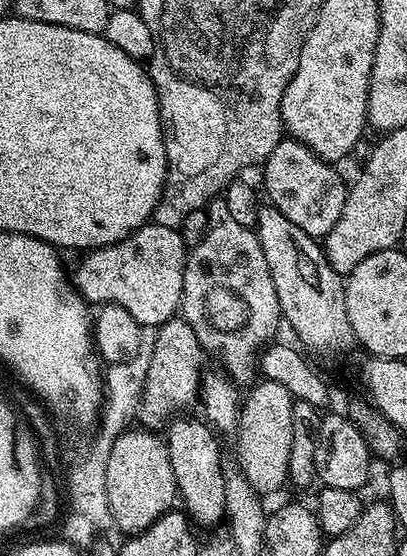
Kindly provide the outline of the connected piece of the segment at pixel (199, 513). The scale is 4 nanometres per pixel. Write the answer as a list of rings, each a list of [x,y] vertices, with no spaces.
[[[175,417],[165,427],[167,456],[173,465],[175,486],[192,524],[200,523],[203,527],[211,527],[214,523],[222,524],[227,510],[223,476],[225,455],[224,452],[219,452],[220,436],[202,418],[199,418],[200,420],[185,418],[187,417]]]

